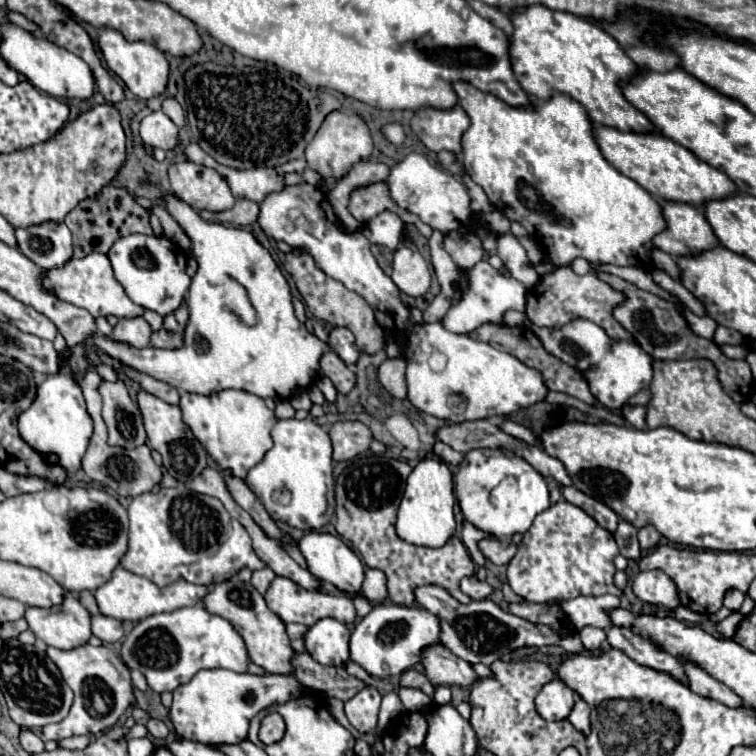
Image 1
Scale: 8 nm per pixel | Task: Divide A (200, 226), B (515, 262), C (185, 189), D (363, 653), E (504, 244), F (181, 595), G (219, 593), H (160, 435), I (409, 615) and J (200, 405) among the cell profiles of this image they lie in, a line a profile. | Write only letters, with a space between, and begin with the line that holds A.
A
B E
C
D I
F
G
H
J

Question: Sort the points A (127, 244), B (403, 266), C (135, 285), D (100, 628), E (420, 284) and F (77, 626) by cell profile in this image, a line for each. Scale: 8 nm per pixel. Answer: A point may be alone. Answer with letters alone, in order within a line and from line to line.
A C
B E
D
F

